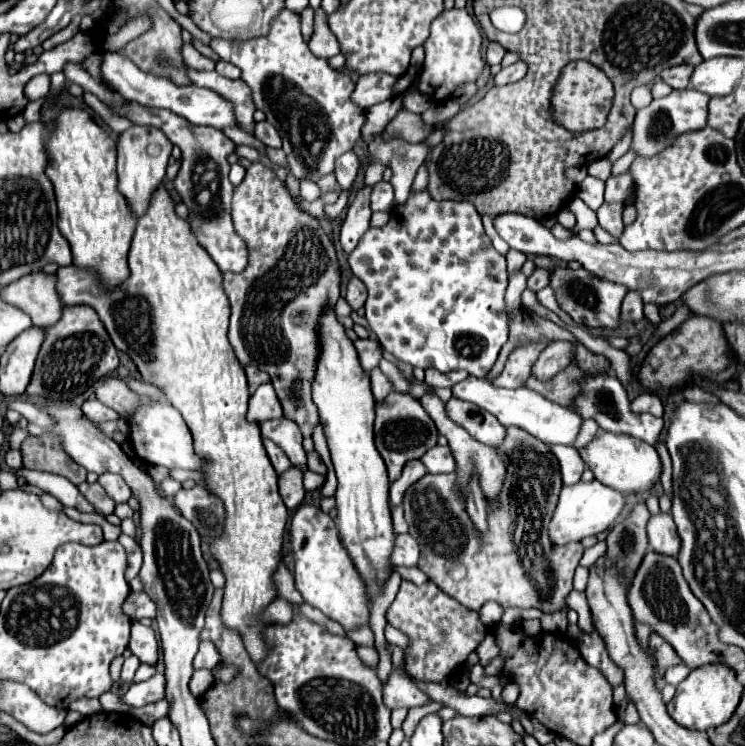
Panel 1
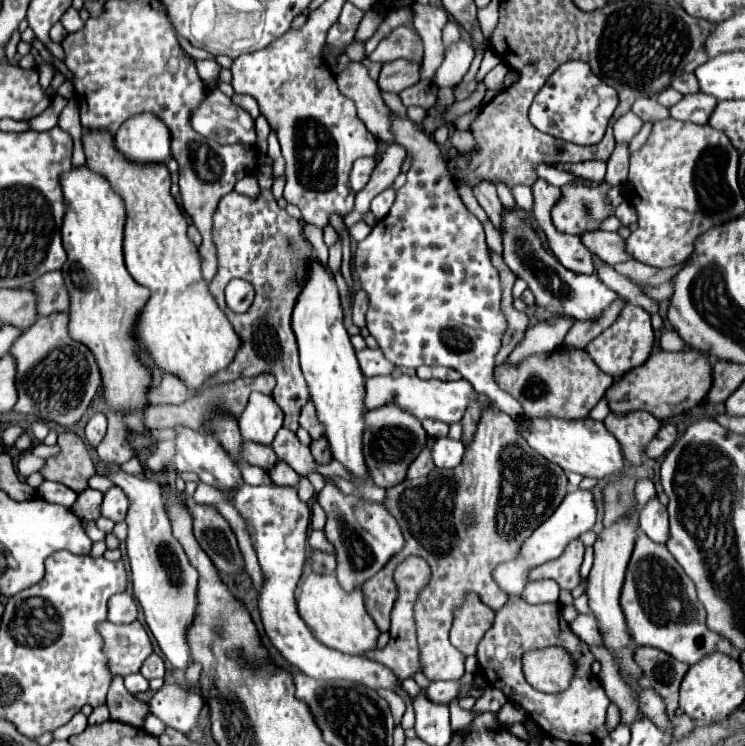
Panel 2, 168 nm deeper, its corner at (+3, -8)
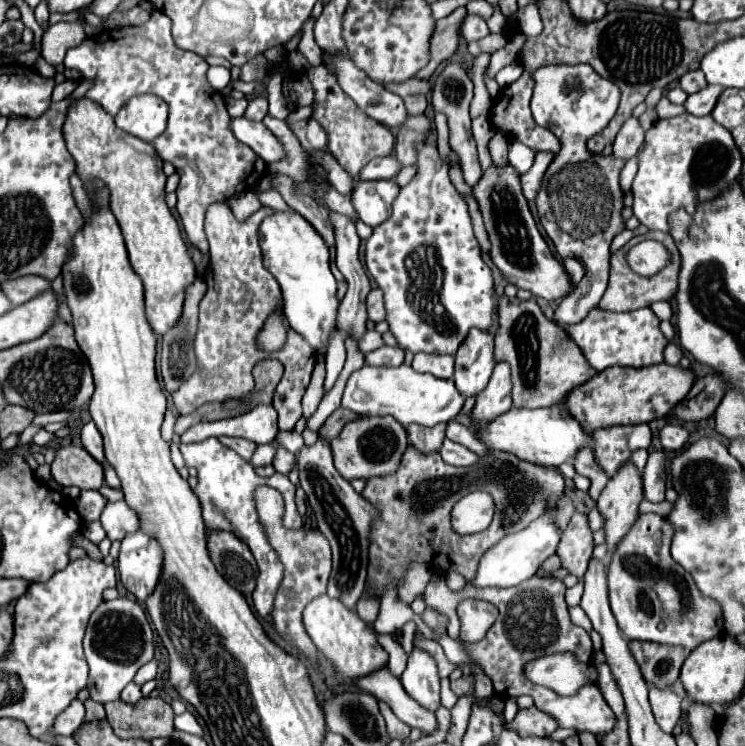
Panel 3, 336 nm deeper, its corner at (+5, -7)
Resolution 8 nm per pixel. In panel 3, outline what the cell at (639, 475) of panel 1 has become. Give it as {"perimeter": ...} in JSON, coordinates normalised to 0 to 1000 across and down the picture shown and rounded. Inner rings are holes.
{"perimeter":[[[734,544],[734,547],[718,547],[718,550],[697,550],[686,547],[678,555],[667,558],[648,571],[646,576],[635,576],[635,582],[659,603],[683,606],[699,617],[726,622],[726,625],[753,625],[756,619],[764,619],[772,614],[772,606],[783,601],[793,584],[788,584],[774,563],[756,547],[756,544]]]}

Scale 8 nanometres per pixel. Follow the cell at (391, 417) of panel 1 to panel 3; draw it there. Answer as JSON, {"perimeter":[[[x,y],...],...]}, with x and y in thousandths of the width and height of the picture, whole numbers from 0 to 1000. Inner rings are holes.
{"perimeter":[[[490,558],[474,566],[466,566],[452,587],[444,590],[444,606],[452,633],[463,643],[477,641],[498,641],[498,638],[514,638],[530,633],[536,625],[536,617],[541,606],[546,603],[549,587],[544,574],[525,558]]]}

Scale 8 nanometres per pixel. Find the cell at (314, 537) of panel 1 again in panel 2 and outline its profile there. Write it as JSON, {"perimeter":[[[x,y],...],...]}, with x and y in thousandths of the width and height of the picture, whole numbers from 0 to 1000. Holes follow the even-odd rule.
{"perimeter":[[[409,765],[401,782],[399,816],[401,816],[404,830],[412,835],[412,840],[439,867],[447,867],[468,878],[487,878],[490,873],[503,870],[506,865],[509,843],[490,816],[485,787],[477,787],[474,792],[463,792],[452,782],[450,771],[431,771],[423,765]]]}

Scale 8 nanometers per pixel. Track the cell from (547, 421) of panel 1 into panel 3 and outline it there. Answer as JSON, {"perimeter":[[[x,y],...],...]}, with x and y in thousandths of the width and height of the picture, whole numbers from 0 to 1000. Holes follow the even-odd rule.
{"perimeter":[[[495,491],[477,496],[463,517],[458,544],[485,558],[530,558],[541,571],[560,566],[568,571],[584,571],[587,566],[608,563],[624,542],[624,531],[616,528],[608,509],[589,509],[579,501],[562,501],[552,491]]]}

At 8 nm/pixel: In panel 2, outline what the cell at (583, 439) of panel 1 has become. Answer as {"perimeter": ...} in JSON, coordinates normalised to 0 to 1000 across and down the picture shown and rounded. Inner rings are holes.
{"perimeter":[[[809,531],[804,540],[793,550],[791,558],[797,563],[809,566],[819,554],[820,550],[816,544],[815,534]]]}

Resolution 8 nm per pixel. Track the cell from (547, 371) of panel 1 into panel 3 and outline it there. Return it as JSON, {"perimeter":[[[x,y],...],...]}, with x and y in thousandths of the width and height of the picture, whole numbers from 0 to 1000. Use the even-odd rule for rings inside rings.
{"perimeter":[[[871,308],[866,316],[852,316],[836,332],[831,332],[823,340],[820,365],[817,365],[817,381],[815,381],[815,389],[812,389],[809,399],[807,399],[807,405],[804,405],[804,413],[815,413],[815,416],[823,416],[823,418],[842,418],[842,416],[855,416],[855,413],[863,413],[863,410],[874,410],[879,402],[903,402],[906,391],[909,391],[911,362],[914,362],[914,343],[911,343],[911,335],[909,335],[901,314],[885,311],[885,308]],[[863,319],[890,324],[901,338],[901,354],[893,362],[887,362],[882,370],[874,370],[874,373],[863,373],[863,370],[855,370],[852,365],[847,365],[847,359],[844,359],[844,354],[839,349],[839,340],[844,338],[844,332],[858,327],[858,322],[863,322]]]}

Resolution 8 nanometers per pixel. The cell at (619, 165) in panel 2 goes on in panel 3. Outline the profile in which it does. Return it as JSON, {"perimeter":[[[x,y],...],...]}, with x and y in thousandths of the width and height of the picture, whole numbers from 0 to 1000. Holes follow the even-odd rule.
{"perimeter":[[[847,155],[834,169],[834,174],[831,174],[831,180],[828,180],[826,190],[823,190],[823,206],[836,212],[836,214],[844,214],[847,209],[855,206],[858,196],[863,193],[863,185],[866,185],[866,174],[860,172],[858,158]]]}

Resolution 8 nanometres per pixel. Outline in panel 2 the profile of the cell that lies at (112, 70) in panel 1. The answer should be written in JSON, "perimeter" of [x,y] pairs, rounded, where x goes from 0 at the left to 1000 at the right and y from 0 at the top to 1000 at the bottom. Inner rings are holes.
{"perimeter":[[[294,119],[281,122],[267,143],[259,146],[256,168],[264,178],[291,192],[342,192],[342,165],[337,154],[313,141]]]}

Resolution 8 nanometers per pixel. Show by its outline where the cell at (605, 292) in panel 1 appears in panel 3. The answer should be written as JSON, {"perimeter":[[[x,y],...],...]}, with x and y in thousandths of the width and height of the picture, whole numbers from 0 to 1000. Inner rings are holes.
{"perimeter":[[[659,223],[648,231],[646,241],[632,252],[635,263],[643,273],[654,316],[659,322],[656,343],[662,354],[670,359],[675,373],[694,386],[715,391],[721,399],[732,399],[737,405],[761,397],[769,389],[769,381],[758,365],[758,359],[742,346],[734,324],[721,308],[715,287],[710,284],[707,268],[699,257],[697,231],[681,223]]]}

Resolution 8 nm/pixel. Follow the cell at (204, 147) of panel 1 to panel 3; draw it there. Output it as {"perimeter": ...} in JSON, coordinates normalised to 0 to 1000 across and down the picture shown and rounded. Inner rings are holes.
{"perimeter":[[[205,13],[197,32],[141,40],[119,48],[111,59],[90,70],[85,86],[90,91],[103,91],[111,105],[128,110],[117,123],[117,131],[128,134],[152,157],[181,126],[203,123],[227,139],[227,166],[203,193],[213,212],[230,217],[243,236],[238,252],[238,284],[251,324],[264,330],[279,351],[281,326],[272,311],[278,279],[286,271],[307,268],[323,244],[332,239],[337,241],[337,233],[342,249],[353,236],[356,223],[348,220],[350,212],[342,209],[337,198],[315,188],[307,172],[310,155],[305,153],[302,131],[278,110],[281,86],[275,78],[238,64],[230,48],[230,27],[219,16]]]}

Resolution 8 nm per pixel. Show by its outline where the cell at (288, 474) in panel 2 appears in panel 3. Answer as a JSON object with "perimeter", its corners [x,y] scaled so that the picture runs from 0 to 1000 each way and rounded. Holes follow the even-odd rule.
{"perimeter":[[[345,598],[340,611],[337,611],[337,619],[340,622],[364,622],[366,611],[369,611],[369,601],[366,598]]]}

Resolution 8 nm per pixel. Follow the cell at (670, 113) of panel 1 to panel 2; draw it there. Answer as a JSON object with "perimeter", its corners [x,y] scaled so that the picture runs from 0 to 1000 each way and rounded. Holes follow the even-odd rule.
{"perimeter":[[[946,125],[919,127],[909,141],[903,141],[898,146],[898,157],[909,160],[909,162],[933,165],[933,168],[946,168],[952,154],[957,151],[960,141],[962,141],[962,133],[952,130]]]}

